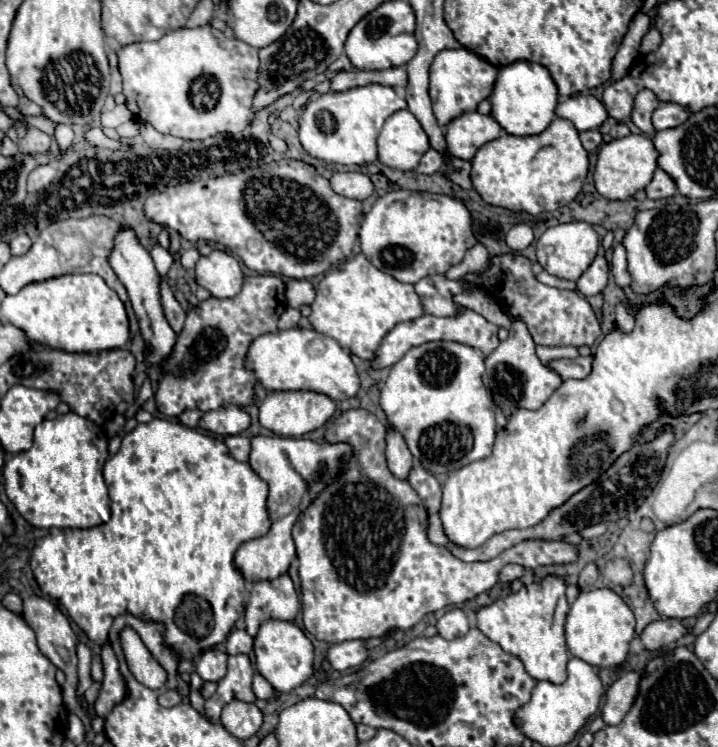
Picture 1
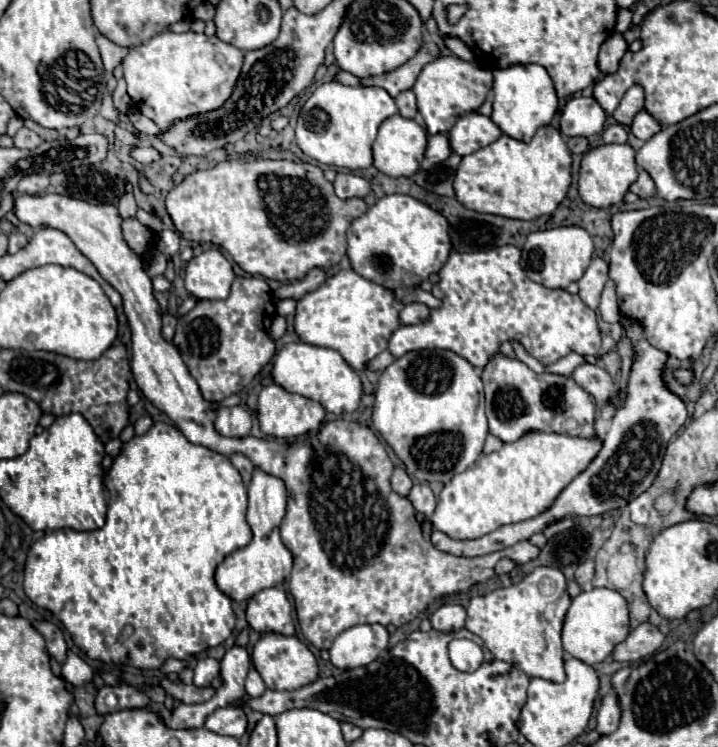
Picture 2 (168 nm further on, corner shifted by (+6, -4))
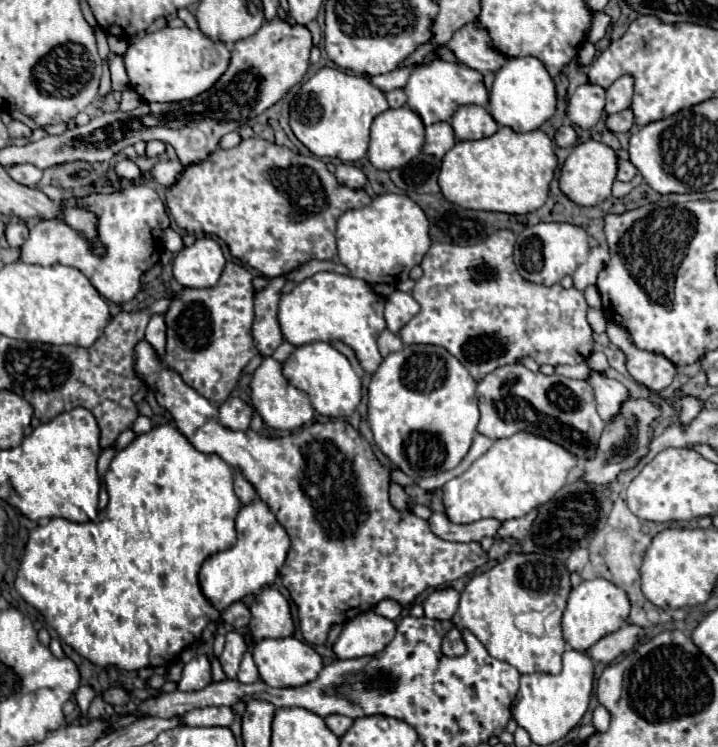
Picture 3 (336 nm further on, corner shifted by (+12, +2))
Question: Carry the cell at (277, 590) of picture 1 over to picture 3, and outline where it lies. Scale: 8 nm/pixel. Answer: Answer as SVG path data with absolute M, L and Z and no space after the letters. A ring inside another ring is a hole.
M264 588L250 606L252 620L248 624L256 640L288 638L294 634L294 620L288 600L276 588Z

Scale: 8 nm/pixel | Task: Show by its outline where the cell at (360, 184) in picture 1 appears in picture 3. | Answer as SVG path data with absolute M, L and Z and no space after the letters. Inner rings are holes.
M338 164L336 178L340 184L344 184L348 188L364 188L364 184L366 184L364 172L360 168L356 168L354 164Z

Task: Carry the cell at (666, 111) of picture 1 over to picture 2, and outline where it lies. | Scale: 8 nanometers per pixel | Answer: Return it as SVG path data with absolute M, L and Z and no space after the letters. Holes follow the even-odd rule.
M642 110L642 112L636 114L630 130L632 130L632 134L634 134L636 138L640 138L640 140L650 140L656 132L662 130L662 126L660 126L660 122L658 122L654 116L650 116L646 110Z

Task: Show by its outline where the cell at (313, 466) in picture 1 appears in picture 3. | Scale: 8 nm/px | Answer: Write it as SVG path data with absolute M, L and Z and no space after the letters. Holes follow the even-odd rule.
M260 498L240 508L236 518L236 532L238 532L238 542L230 550L212 554L202 564L198 574L202 594L218 612L226 610L232 602L248 594L258 594L264 586L270 586L276 580L278 570L282 568L286 560L286 552L290 548L290 540L284 526L276 522L276 516Z

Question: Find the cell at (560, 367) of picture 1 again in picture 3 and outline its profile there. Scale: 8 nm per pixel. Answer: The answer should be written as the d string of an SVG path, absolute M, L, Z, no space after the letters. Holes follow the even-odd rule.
M592 372L592 376L588 378L588 384L596 392L598 414L604 418L606 424L610 424L618 416L622 404L630 398L628 390L618 380L612 380L608 376L602 376L600 372Z

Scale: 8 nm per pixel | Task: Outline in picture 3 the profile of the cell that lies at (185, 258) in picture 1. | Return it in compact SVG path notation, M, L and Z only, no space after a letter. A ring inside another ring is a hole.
M166 228L164 234L162 234L162 238L164 238L164 248L166 248L166 250L170 250L170 252L182 250L182 238L180 238L180 234L174 232L172 228Z

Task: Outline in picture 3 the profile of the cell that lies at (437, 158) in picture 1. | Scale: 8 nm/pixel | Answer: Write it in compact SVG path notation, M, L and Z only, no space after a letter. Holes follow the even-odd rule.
M438 122L426 128L426 144L424 144L426 154L434 154L436 158L442 158L454 144L456 144L454 130L448 122Z

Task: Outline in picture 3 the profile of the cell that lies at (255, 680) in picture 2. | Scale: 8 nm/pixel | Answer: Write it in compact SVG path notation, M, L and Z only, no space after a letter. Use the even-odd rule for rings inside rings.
M246 652L244 658L242 658L240 672L238 672L238 680L240 680L242 684L252 684L252 682L258 680L258 668L256 668L250 652Z

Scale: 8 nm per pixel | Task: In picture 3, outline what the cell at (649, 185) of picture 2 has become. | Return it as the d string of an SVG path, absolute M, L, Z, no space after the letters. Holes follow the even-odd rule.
M622 158L618 160L618 174L616 174L618 180L630 182L636 174L638 174L638 170L636 170L636 166L632 166L630 160L622 160Z

